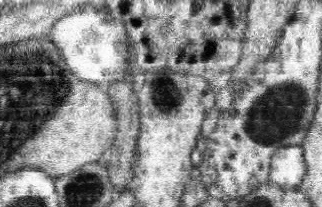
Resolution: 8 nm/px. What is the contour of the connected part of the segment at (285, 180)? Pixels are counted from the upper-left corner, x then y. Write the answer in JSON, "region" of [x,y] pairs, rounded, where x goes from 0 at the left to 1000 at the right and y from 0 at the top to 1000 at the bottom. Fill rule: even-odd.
{"region":[[[932,700],[870,715],[845,749],[835,845],[842,884],[882,913],[929,913],[947,841],[944,734]]]}

